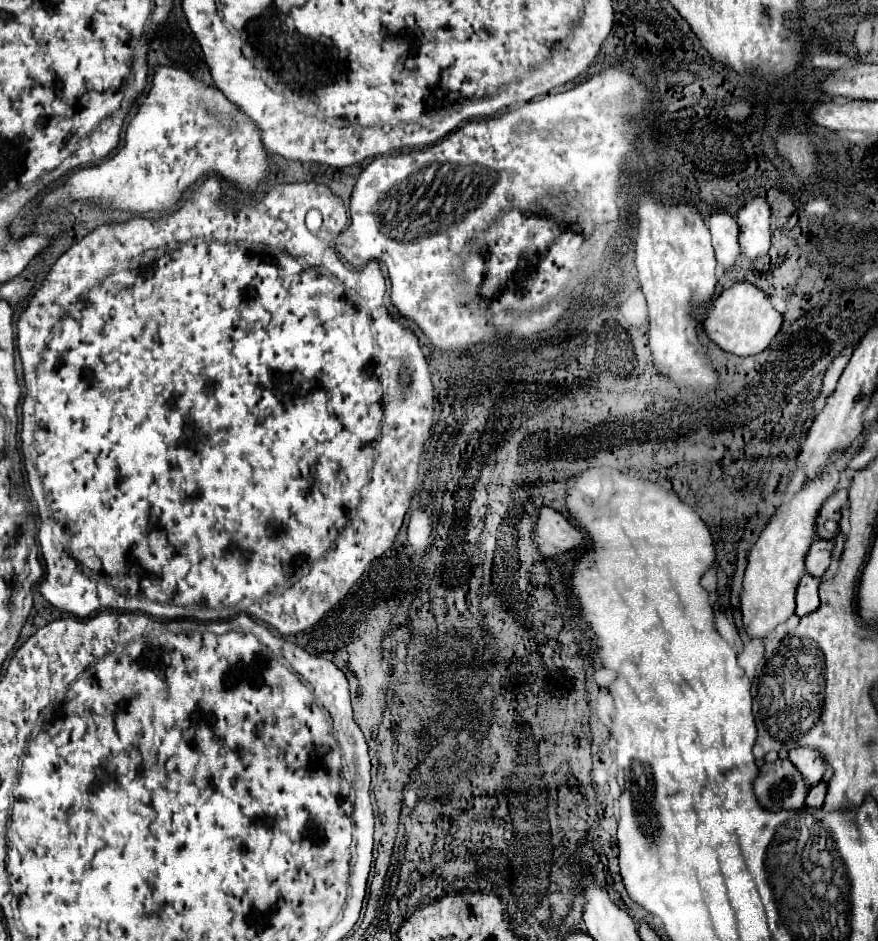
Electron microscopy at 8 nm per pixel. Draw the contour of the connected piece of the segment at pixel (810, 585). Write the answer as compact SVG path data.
M804 574L800 584L798 584L798 590L796 590L796 614L798 616L806 616L808 612L816 610L820 600L818 600L818 586L820 586L820 578L816 576L810 576L810 574Z

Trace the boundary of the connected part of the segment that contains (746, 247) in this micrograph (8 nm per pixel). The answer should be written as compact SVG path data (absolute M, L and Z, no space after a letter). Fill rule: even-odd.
M756 196L756 198L746 198L746 204L738 210L736 214L738 218L738 226L740 226L740 248L742 248L742 254L750 260L756 260L756 258L762 258L768 254L768 248L770 248L770 206L764 198Z

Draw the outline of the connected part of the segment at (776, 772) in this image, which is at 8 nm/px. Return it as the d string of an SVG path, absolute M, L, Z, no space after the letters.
M786 760L766 762L754 780L754 794L758 802L768 810L798 810L804 806L808 788L802 774L794 764Z

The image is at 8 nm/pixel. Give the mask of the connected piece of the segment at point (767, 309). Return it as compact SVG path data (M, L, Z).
M750 282L732 284L726 288L718 298L712 300L712 306L706 312L704 318L704 332L712 342L716 342L722 350L736 354L736 356L754 356L764 352L764 336L766 336L766 348L772 346L776 340L776 334L782 328L782 314L770 304L768 294L760 288L756 288Z

